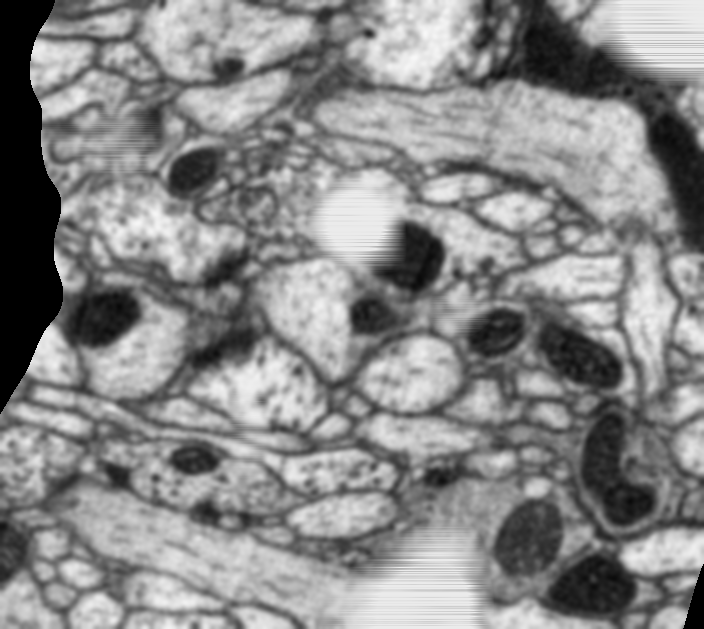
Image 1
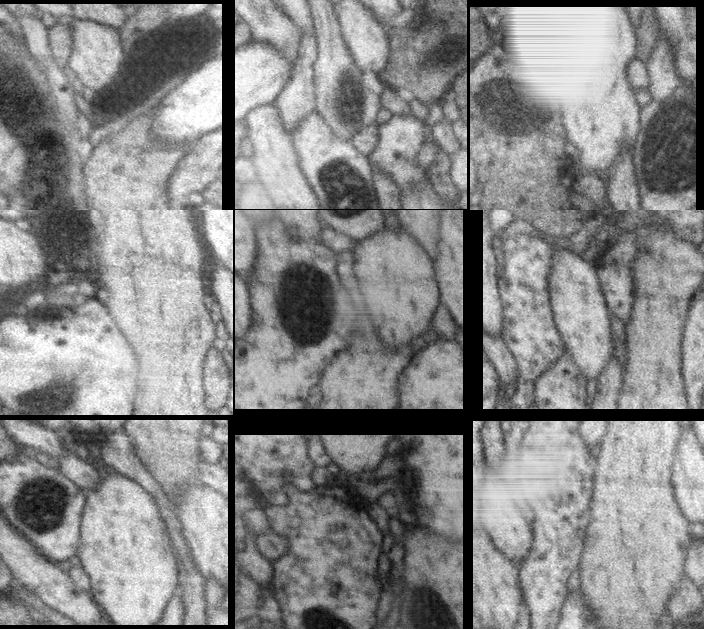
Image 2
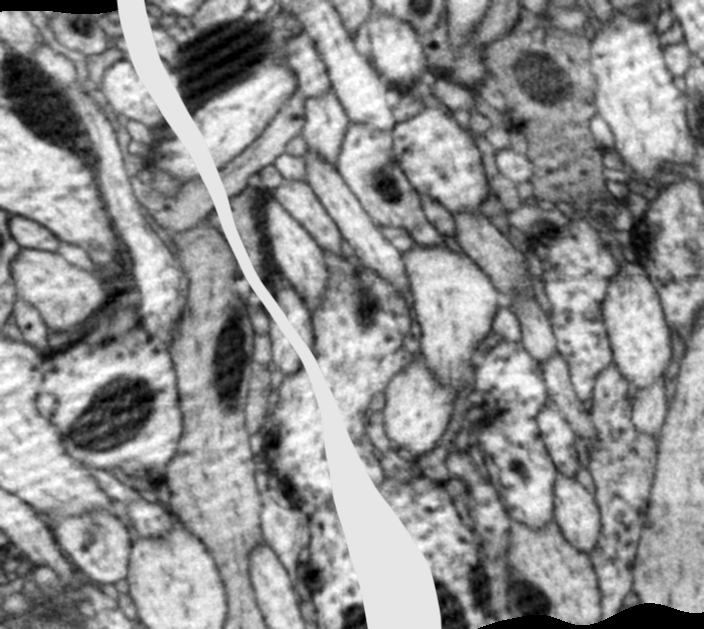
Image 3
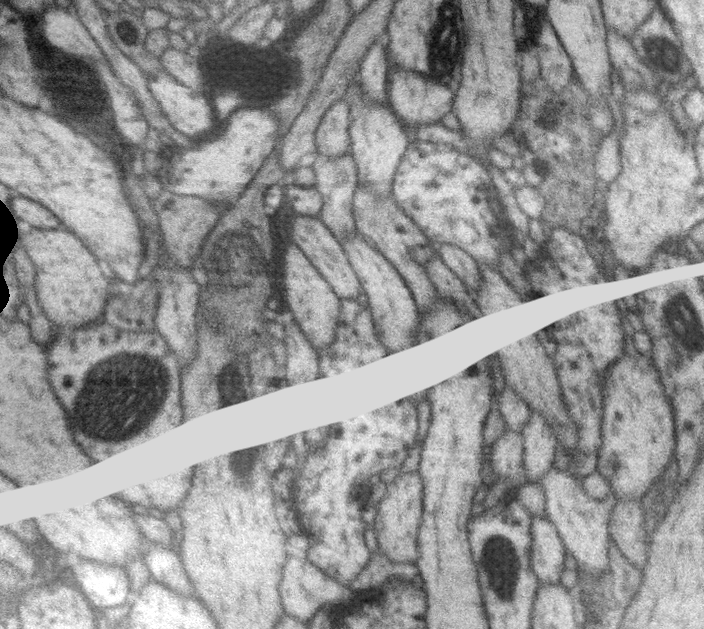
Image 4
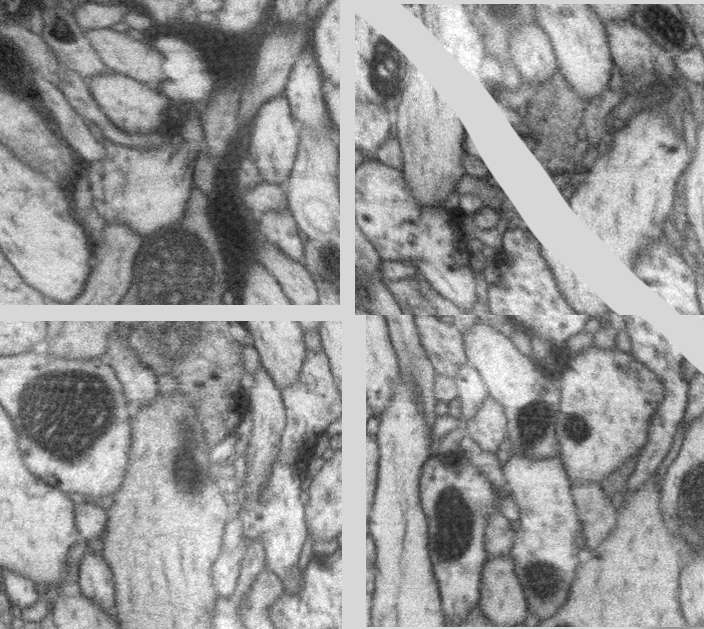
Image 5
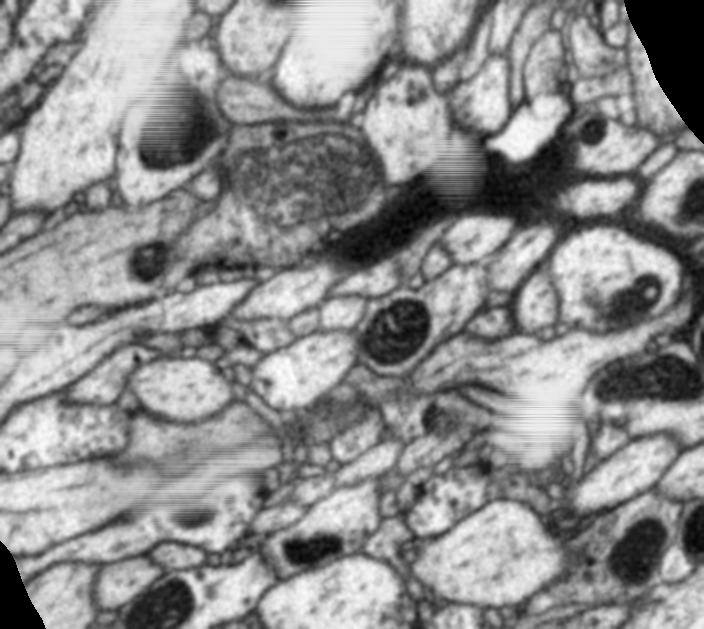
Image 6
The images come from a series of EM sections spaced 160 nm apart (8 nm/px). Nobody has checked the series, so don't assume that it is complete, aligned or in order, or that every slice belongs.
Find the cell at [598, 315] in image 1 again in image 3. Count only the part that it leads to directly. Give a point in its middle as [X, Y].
[369, 166]

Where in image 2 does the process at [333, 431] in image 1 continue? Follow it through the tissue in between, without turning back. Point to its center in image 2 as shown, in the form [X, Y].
[501, 360]

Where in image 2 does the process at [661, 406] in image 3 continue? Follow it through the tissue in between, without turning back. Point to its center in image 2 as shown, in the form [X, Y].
[592, 429]

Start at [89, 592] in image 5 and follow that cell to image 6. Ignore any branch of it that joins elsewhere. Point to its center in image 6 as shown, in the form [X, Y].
[20, 229]

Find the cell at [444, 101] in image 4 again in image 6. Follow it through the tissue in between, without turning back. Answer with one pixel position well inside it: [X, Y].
[535, 307]

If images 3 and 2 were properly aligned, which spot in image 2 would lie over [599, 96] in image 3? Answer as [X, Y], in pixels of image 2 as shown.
[564, 119]

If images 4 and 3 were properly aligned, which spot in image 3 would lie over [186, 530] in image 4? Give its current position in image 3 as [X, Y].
[178, 504]

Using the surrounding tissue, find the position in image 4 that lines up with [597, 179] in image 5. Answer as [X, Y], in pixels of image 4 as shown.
[618, 221]

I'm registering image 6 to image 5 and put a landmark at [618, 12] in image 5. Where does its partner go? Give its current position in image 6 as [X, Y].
[698, 471]

